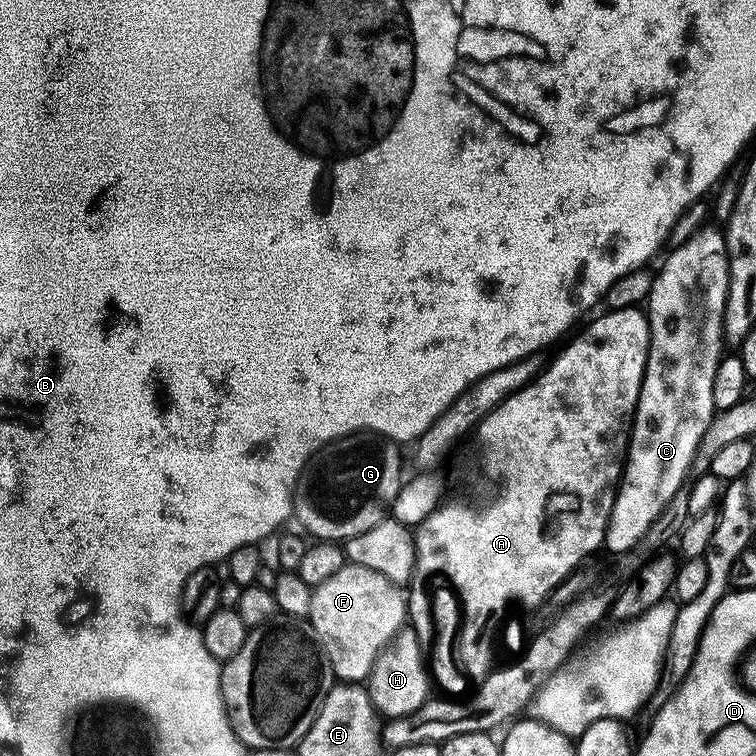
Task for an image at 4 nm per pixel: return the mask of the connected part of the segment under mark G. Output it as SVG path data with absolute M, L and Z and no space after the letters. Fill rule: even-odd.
M345 438L323 448L312 457L307 468L300 473L300 481L294 493L294 516L306 531L320 542L343 542L358 534L366 534L378 522L382 522L390 512L396 497L400 494L400 456L395 447L385 446L372 438Z

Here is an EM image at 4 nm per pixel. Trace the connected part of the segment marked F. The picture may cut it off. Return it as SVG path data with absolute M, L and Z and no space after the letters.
M344 563L338 574L312 589L307 619L324 650L333 673L344 682L364 682L381 652L405 627L404 596L401 585L390 582L378 570Z

